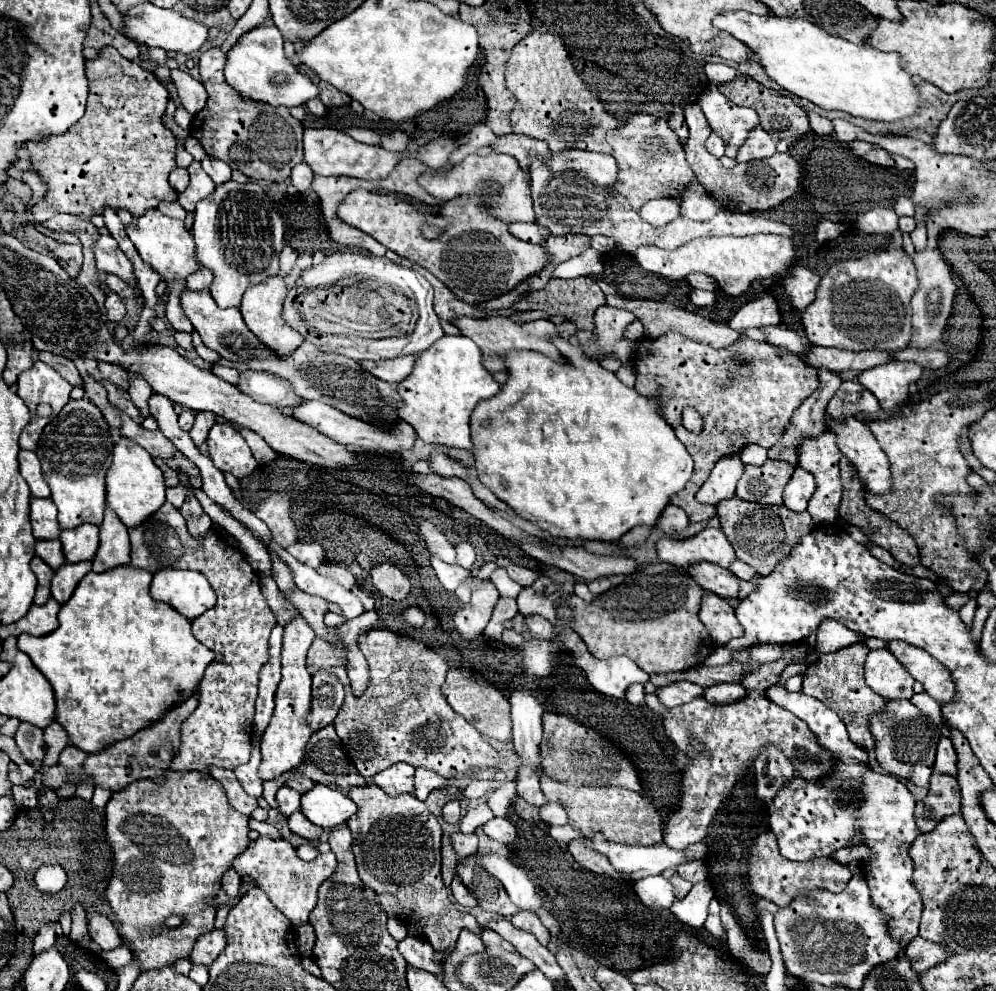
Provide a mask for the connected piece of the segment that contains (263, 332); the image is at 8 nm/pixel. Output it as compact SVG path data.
M270 276L266 278L264 282L256 284L256 286L250 286L246 292L244 292L244 298L242 298L242 304L240 304L240 312L244 316L244 322L248 324L248 328L268 346L272 348L274 352L286 356L286 352L294 352L300 344L302 344L302 336L292 330L284 320L282 320L282 300L286 298L288 294L288 286L284 282L282 276Z

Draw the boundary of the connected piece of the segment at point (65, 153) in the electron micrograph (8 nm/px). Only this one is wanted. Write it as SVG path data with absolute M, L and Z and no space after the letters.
M112 46L102 48L96 60L86 62L86 76L90 82L86 114L72 128L68 128L66 134L24 144L30 154L32 170L38 172L38 176L42 176L48 186L46 196L36 206L32 206L36 222L42 222L58 212L90 218L92 214L102 214L106 206L110 206L114 212L128 210L132 216L142 216L144 210L156 208L160 200L178 198L178 192L168 184L168 174L176 168L176 138L162 124L162 116L168 104L168 90L156 80L152 72L144 70L138 62L118 56L118 50Z

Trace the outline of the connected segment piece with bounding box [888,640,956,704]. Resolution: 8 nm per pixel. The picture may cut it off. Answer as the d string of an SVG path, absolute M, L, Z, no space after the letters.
M892 640L888 644L888 650L900 660L900 664L912 674L914 680L924 684L926 692L938 704L948 704L954 700L956 696L954 680L950 678L950 672L946 672L946 668L942 668L938 660L934 660L922 648L910 646L900 640Z

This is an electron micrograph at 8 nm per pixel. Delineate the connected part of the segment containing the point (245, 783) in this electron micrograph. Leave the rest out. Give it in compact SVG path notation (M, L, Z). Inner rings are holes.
M252 740L250 760L246 764L234 768L234 774L240 780L242 788L254 798L262 796L262 780L258 778L258 766L260 766L260 748L258 748L258 740Z

